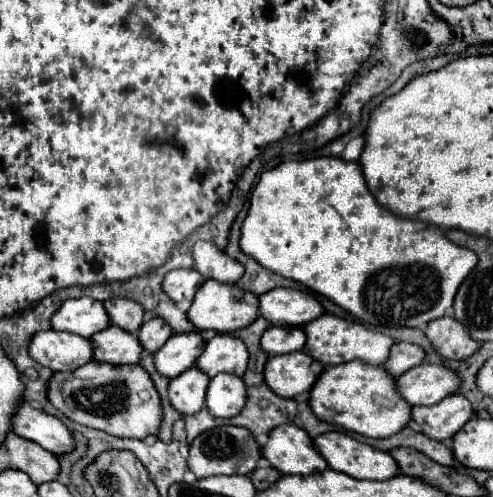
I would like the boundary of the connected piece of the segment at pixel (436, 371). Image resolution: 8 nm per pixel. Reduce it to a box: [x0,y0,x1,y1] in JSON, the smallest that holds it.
[395,364,461,406]

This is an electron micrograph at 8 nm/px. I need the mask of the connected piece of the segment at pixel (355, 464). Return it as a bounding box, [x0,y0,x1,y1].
[313,432,397,480]

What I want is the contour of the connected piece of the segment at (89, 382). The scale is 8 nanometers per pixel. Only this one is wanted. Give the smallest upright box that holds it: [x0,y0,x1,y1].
[49,360,163,438]

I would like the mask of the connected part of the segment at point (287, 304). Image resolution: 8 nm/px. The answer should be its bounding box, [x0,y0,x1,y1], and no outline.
[259,288,323,326]

